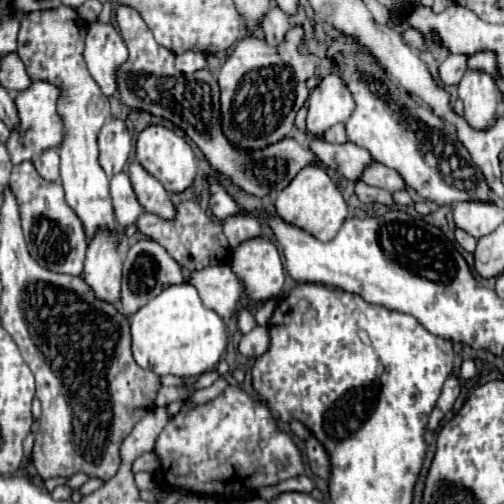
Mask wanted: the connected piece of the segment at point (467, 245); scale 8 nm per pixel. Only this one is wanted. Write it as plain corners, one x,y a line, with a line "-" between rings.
459,227
455,229
455,239
457,239
457,243
465,249
465,251
469,251
469,253
473,253
475,251
475,245
477,245
477,239
475,237
471,237
469,233
465,233
465,231
461,231

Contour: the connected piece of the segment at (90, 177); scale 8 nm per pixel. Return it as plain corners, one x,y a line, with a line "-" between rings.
55,7
49,11
31,11
21,17
19,49
21,61
29,71
31,81
47,81
61,91
57,113
61,115
65,139
59,145
61,157
61,183
65,187
65,201
83,221
87,237
101,227
117,227
113,205
109,197
109,177
99,165
97,135
109,119
109,99
101,93
95,79
89,75
83,47
85,47
87,23
77,15
73,7

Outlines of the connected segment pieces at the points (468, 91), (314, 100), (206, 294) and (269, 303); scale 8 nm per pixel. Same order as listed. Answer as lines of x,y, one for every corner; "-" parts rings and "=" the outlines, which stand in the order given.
467,69
459,83
459,97
465,103
465,119
475,129
487,129
497,117
497,85
489,73
=
327,75
309,95
307,135
321,137
329,127
345,123
353,113
353,97
339,75
=
213,265
193,271
187,283
197,287
205,307
217,311
225,321
235,315
239,305
245,301
245,289
241,281
227,265
=
269,299
258,308
254,316
258,326
267,326
269,324
269,319
271,319
276,305
276,299

